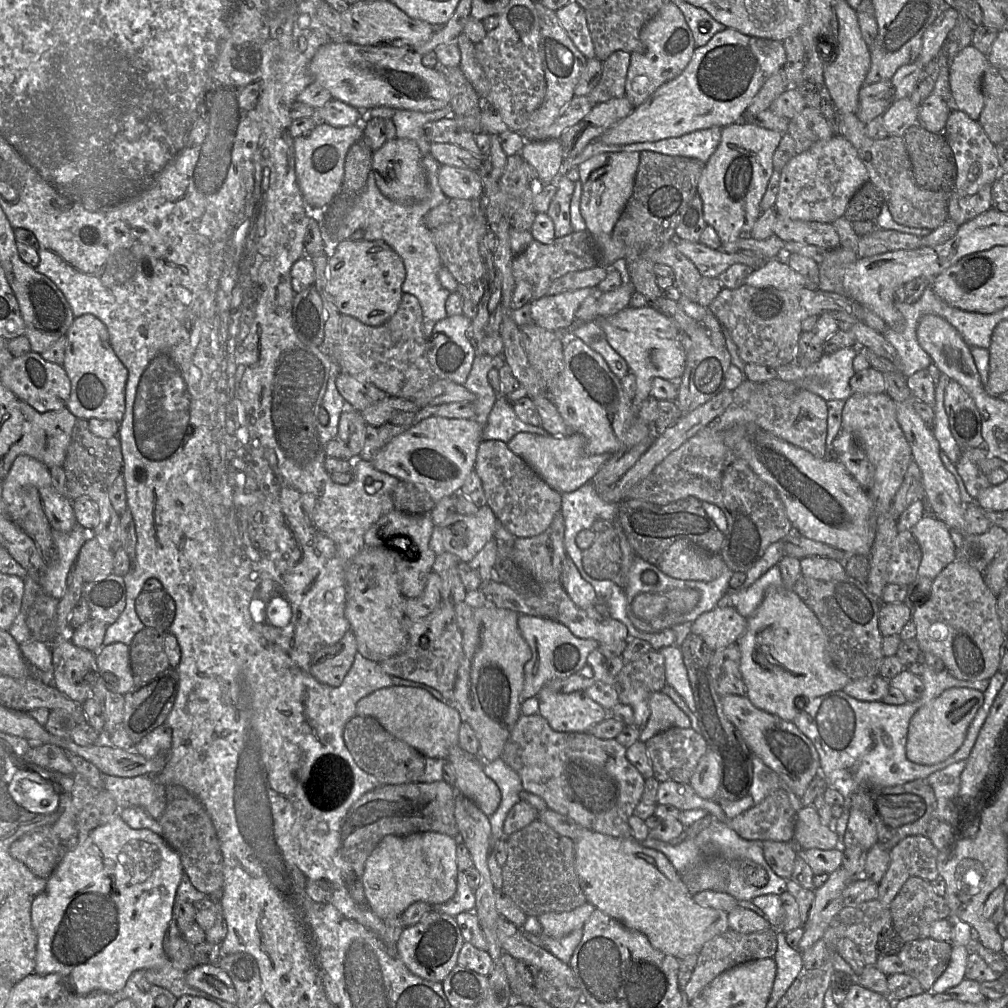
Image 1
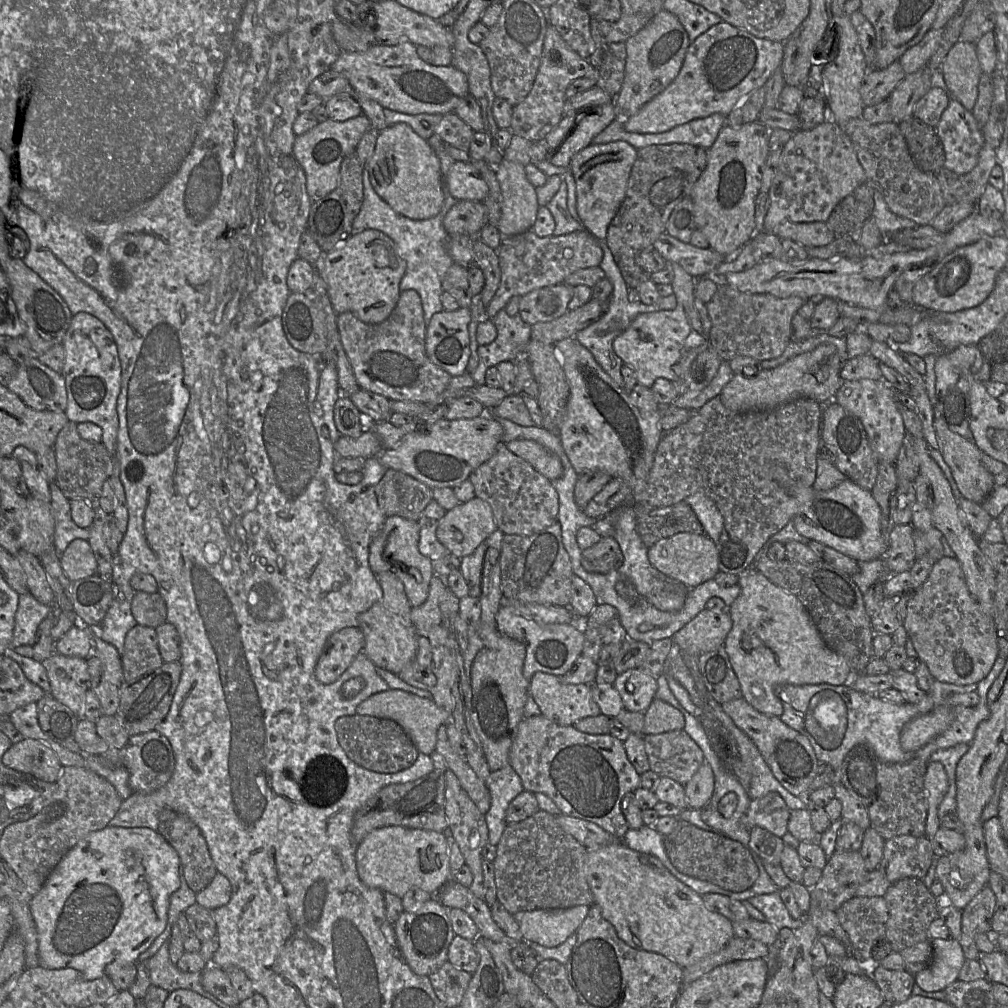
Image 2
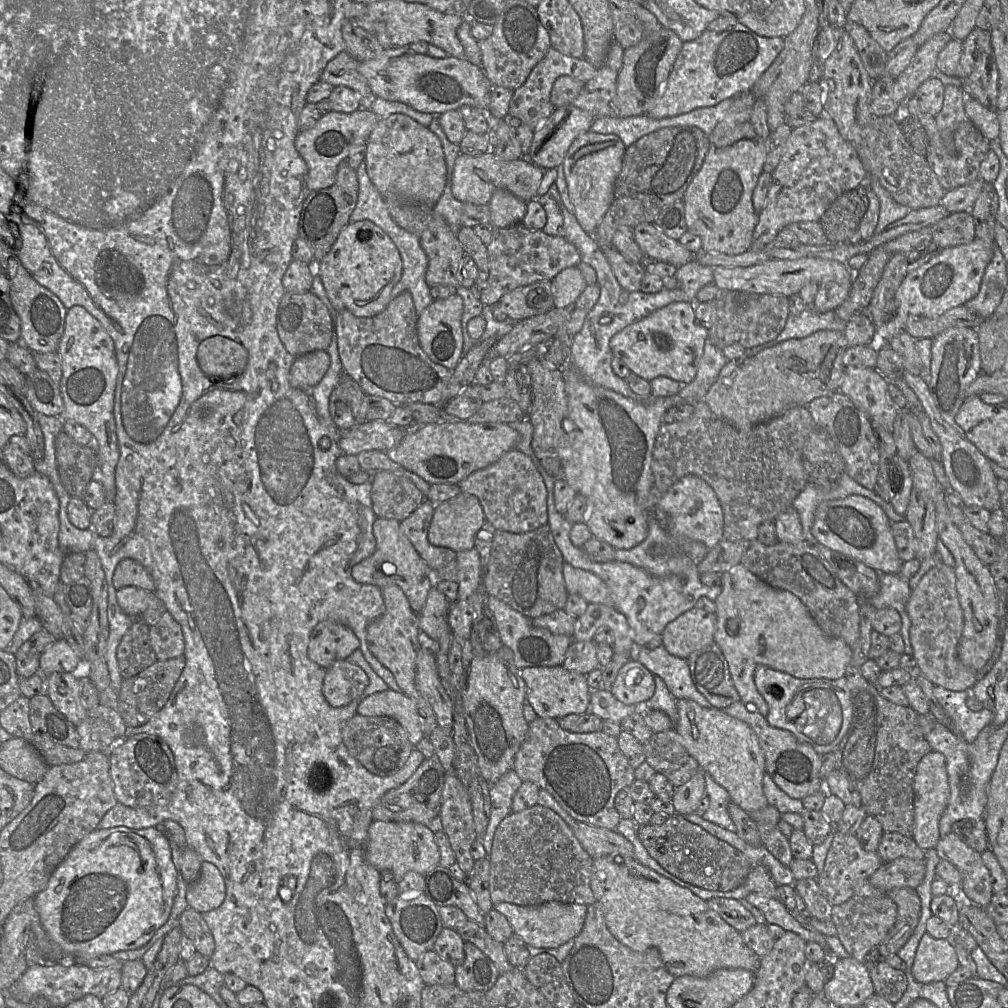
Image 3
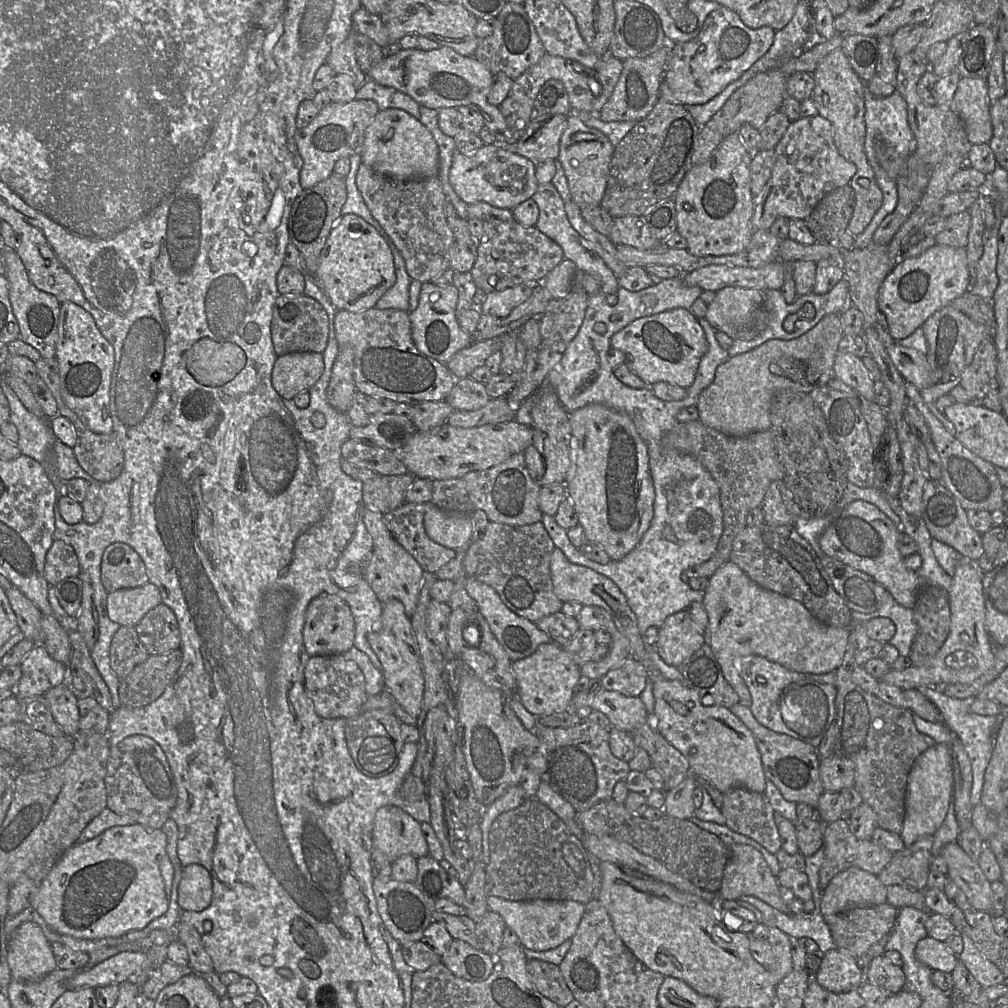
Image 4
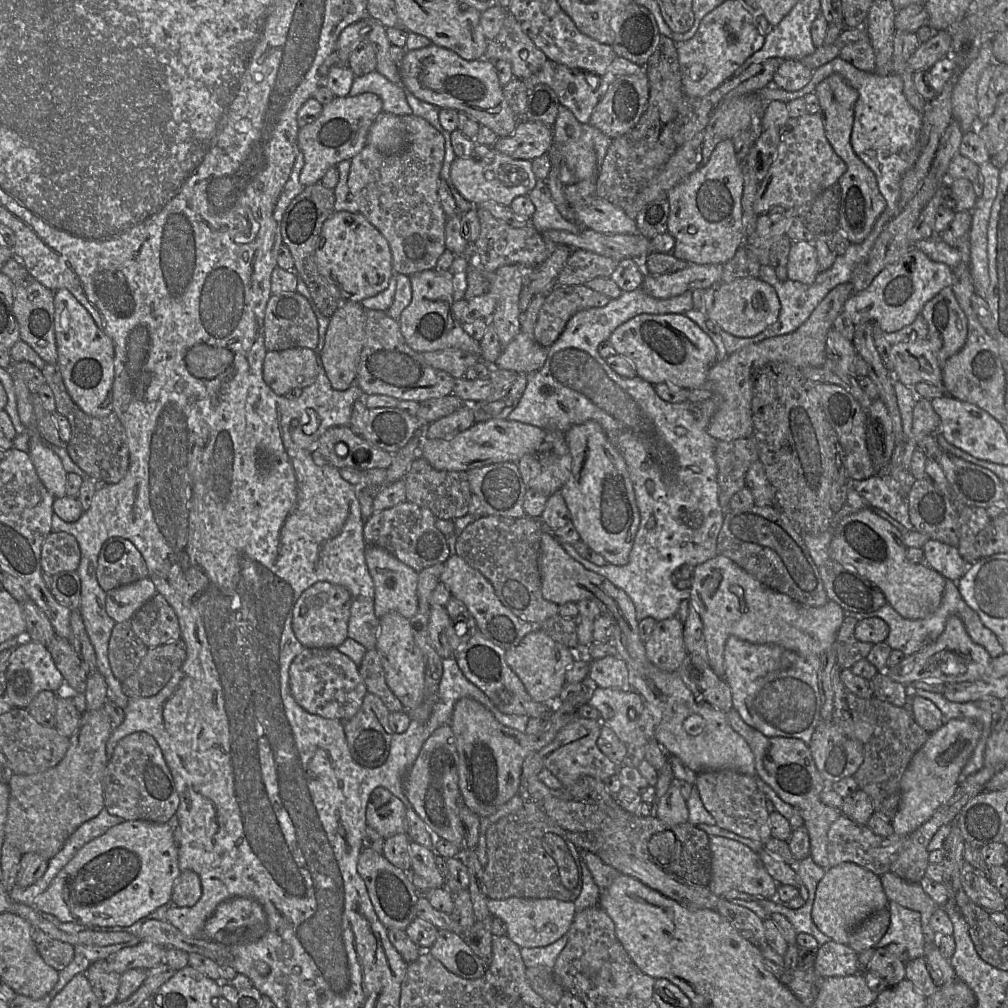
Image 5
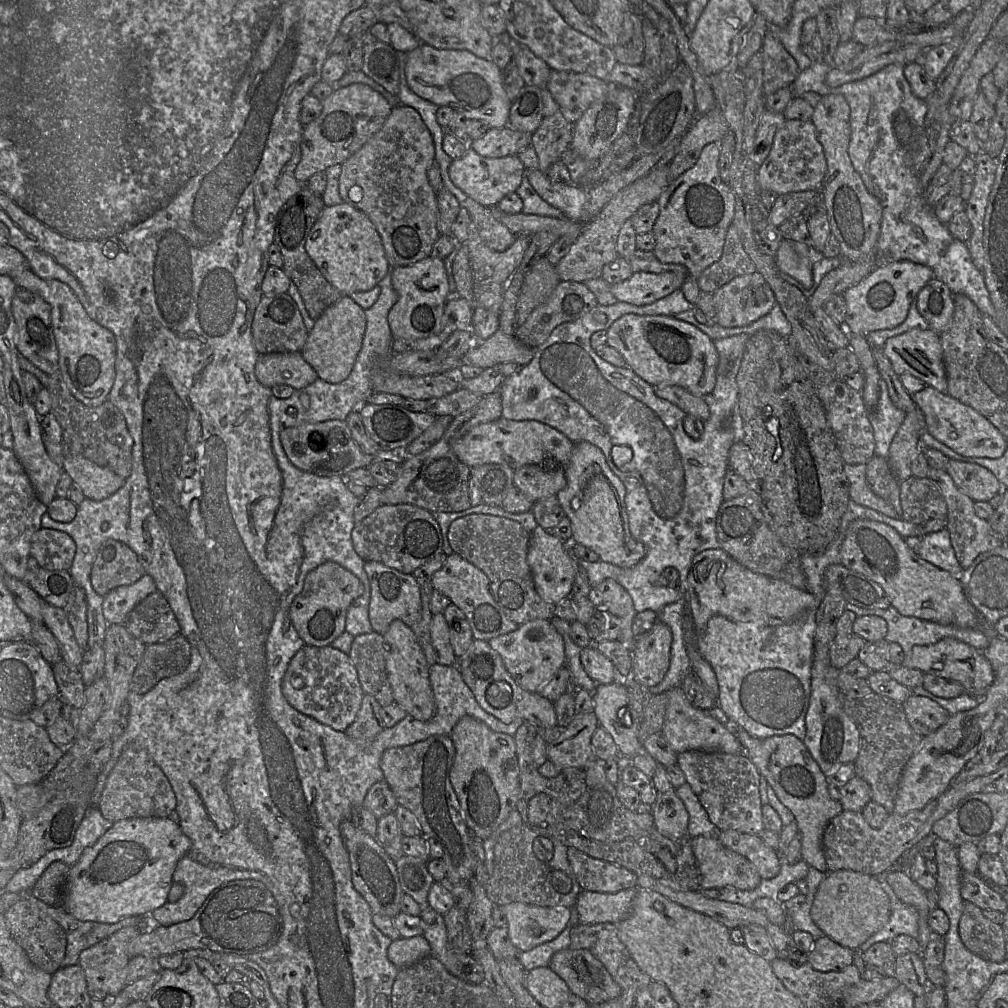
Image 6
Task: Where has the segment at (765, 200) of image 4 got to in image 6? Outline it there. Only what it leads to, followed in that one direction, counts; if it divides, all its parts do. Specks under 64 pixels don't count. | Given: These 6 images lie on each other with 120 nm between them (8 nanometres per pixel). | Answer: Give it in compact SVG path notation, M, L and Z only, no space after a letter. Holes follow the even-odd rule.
M787 119L776 132L767 158L758 167L758 188L759 191L771 190L778 195L808 190L818 192L826 172L823 147L812 121Z

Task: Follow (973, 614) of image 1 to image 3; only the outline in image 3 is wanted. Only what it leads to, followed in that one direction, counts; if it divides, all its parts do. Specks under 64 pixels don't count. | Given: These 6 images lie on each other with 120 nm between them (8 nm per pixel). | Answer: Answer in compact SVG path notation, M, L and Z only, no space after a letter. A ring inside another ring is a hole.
M943 562L931 568L912 591L906 611L911 621L910 641L917 672L935 686L957 692L970 691L978 680L978 672L962 664L957 655L964 617L956 590L955 568Z

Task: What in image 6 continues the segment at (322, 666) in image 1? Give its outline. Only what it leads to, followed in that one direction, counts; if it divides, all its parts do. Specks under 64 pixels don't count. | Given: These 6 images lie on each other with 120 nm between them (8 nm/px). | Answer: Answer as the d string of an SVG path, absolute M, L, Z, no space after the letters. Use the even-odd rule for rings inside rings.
M325 562L306 575L302 591L290 606L291 622L305 644L328 646L345 631L347 611L362 593L358 577L338 563Z

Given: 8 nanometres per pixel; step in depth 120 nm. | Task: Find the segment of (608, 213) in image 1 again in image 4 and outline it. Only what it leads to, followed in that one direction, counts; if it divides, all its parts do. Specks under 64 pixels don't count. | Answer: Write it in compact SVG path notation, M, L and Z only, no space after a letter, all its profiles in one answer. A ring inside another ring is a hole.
M573 112L567 115L567 127L560 139L557 159L567 178L572 201L579 208L600 205L607 186L614 148L615 146L603 133L586 126L581 115Z

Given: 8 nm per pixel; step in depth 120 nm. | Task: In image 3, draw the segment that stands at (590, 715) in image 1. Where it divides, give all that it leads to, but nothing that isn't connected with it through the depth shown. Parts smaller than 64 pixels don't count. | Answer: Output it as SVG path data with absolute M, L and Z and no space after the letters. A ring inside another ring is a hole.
M562 665L554 667L527 667L520 671L526 684L526 700L540 718L559 719L569 714L589 711L591 689L586 675L566 670Z

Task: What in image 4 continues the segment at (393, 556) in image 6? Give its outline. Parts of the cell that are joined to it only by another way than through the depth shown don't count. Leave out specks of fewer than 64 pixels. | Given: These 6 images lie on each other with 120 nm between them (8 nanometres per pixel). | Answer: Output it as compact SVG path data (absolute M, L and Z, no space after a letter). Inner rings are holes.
M404 503L383 514L384 522L394 537L426 572L437 573L457 556L457 551L434 542L424 527L425 503Z

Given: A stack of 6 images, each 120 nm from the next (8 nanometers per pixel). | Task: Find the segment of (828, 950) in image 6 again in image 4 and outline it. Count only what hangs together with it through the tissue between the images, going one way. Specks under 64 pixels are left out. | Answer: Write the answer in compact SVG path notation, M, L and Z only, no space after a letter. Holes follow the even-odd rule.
M835 948L823 954L823 960L814 979L826 990L846 993L859 990L866 981L858 959L846 950Z

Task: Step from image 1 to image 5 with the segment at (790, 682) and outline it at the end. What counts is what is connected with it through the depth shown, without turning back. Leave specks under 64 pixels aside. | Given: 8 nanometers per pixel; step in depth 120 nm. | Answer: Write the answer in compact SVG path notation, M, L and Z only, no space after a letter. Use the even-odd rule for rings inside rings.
M717 554L713 558L708 559L707 561L694 566L694 572L693 572L691 580L692 580L692 584L690 587L689 599L694 602L695 609L700 615L700 618L703 623L703 635L705 639L706 650L708 653L709 665L712 668L712 670L715 672L715 674L723 679L724 679L724 674L725 674L724 649L725 649L726 641L730 636L736 636L742 640L755 643L755 644L777 644L788 650L794 651L800 654L801 656L809 656L809 655L820 656L824 651L828 650L834 645L839 628L841 627L844 617L846 616L846 612L843 610L843 608L839 604L837 604L835 601L832 601L832 600L828 600L828 602L825 605L820 606L820 607L805 606L797 602L796 600L792 599L790 596L766 586L759 580L757 580L755 577L750 575L748 572L746 572L744 569L742 569L730 558L721 554Z

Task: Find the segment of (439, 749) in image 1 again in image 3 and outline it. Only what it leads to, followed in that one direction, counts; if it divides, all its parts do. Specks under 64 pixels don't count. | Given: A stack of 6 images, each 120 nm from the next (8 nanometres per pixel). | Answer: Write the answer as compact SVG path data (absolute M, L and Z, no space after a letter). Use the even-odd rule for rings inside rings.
M391 689L376 692L358 705L357 714L367 717L387 716L393 718L405 728L413 746L424 737L417 706L404 693Z

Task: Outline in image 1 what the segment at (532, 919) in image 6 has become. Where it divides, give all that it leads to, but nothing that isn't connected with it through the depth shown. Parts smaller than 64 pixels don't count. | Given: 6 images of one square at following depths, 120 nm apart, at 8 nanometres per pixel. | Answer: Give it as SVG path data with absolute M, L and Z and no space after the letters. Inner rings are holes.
M589 902L569 912L549 912L537 916L544 935L560 939L582 928L596 908Z

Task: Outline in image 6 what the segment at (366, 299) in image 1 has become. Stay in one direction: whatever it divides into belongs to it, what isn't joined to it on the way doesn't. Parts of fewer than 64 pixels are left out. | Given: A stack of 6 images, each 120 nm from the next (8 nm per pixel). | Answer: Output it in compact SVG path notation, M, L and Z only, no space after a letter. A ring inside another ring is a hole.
M345 202L325 206L308 235L305 249L322 275L343 295L373 289L392 269L374 224Z

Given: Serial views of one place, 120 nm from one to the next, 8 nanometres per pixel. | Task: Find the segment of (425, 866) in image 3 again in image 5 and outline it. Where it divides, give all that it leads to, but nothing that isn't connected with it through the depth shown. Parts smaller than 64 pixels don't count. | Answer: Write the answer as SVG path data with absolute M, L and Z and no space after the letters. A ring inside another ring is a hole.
M383 787L371 793L367 809L367 825L375 829L382 838L387 839L399 833L406 833L407 808L403 802Z

